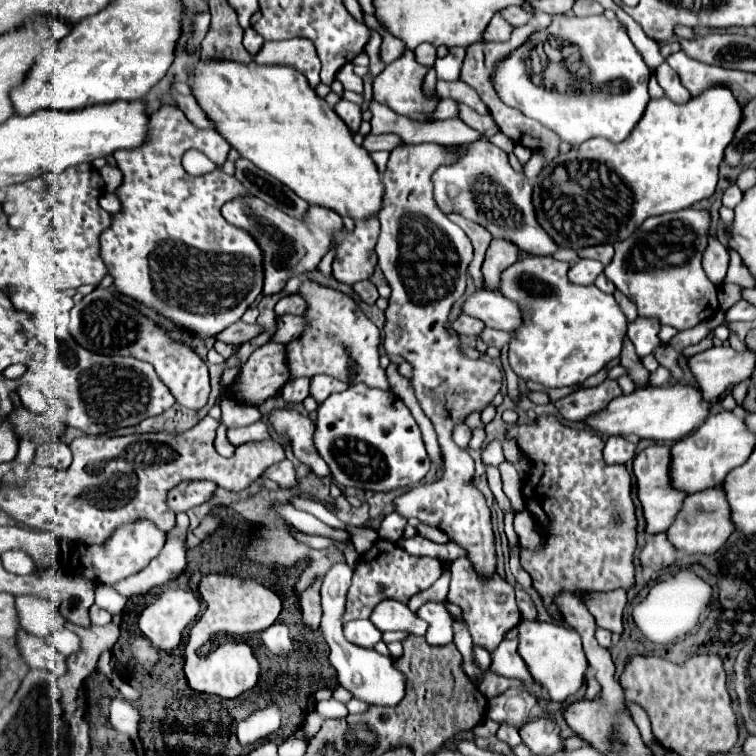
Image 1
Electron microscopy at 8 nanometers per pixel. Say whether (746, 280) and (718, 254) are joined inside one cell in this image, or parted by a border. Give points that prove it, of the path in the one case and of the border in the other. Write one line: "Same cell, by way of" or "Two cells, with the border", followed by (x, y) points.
Two cells, with the border (723, 285), (723, 281), (725, 275), (727, 274), (729, 266), (729, 251)

